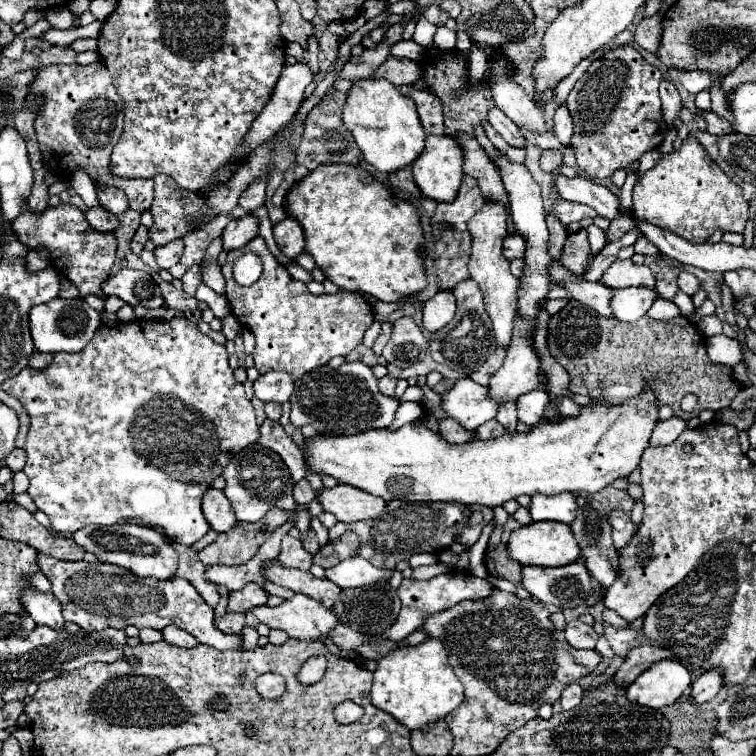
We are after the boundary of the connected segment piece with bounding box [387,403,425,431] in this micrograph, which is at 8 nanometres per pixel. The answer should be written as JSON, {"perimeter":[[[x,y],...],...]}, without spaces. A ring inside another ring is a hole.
{"perimeter":[[[401,403],[397,413],[395,413],[395,419],[393,423],[387,427],[387,431],[395,431],[407,423],[413,423],[413,421],[419,421],[425,417],[425,409],[421,403]]]}

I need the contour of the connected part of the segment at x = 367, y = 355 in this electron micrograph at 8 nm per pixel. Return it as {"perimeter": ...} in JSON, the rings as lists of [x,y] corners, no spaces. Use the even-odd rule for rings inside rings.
{"perimeter":[[[359,345],[357,349],[353,349],[353,351],[345,357],[345,361],[361,361],[361,363],[365,363],[365,365],[369,365],[369,367],[387,365],[387,361],[383,361],[383,357],[375,355],[375,353],[373,353],[371,349],[367,349],[365,345]]]}

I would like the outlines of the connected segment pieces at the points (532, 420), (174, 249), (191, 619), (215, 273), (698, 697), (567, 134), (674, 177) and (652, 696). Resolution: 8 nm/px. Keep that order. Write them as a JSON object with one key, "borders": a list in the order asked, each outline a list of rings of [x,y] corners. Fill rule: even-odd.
{"borders":[[[[543,389],[525,393],[523,397],[517,399],[519,421],[525,423],[527,427],[537,425],[543,419],[543,411],[545,411],[547,403],[549,403],[549,399],[547,399],[547,393],[543,393]]],[[[181,239],[171,241],[171,243],[155,249],[155,259],[157,259],[157,265],[159,265],[161,269],[169,269],[169,267],[173,267],[175,263],[179,263],[181,255],[183,255],[183,241],[181,241]]],[[[39,553],[39,569],[53,583],[53,595],[59,599],[63,607],[65,621],[77,623],[85,631],[103,631],[107,627],[151,627],[161,631],[167,625],[177,625],[189,635],[193,635],[199,643],[211,645],[219,651],[241,651],[243,635],[225,635],[215,629],[213,609],[203,601],[203,597],[195,591],[195,587],[187,579],[139,579],[131,571],[123,567],[115,567],[109,563],[91,565],[87,561],[59,561]]],[[[217,261],[215,263],[211,263],[211,265],[201,265],[203,267],[203,281],[205,281],[205,285],[209,285],[215,293],[225,293],[225,279],[223,279],[223,275],[221,275],[221,269],[219,269],[219,265],[217,265]]],[[[711,669],[711,671],[703,673],[703,675],[691,685],[691,693],[689,693],[691,703],[693,703],[693,705],[703,705],[703,703],[711,701],[711,699],[719,693],[721,687],[723,687],[723,681],[721,681],[721,675],[719,675],[717,669]]],[[[561,105],[553,115],[553,135],[559,139],[561,145],[569,145],[569,139],[573,135],[573,121],[565,105]]],[[[685,139],[679,151],[673,151],[671,155],[663,155],[661,161],[643,175],[643,179],[633,189],[633,217],[651,221],[653,225],[659,225],[663,229],[669,229],[671,233],[691,241],[691,243],[705,243],[709,235],[713,235],[717,229],[731,231],[731,233],[743,233],[745,223],[749,221],[749,203],[743,197],[743,189],[733,183],[703,151],[697,139]]],[[[663,659],[645,669],[629,687],[627,699],[651,709],[663,709],[675,703],[691,685],[691,673],[687,665]]]]}

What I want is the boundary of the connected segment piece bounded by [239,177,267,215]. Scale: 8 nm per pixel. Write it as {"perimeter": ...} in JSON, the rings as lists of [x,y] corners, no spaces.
{"perimeter":[[[261,177],[261,179],[255,181],[255,183],[251,183],[249,189],[243,193],[243,197],[239,199],[239,205],[241,205],[247,213],[253,215],[255,209],[259,209],[261,205],[265,205],[265,199],[267,199],[267,195],[265,195],[265,187],[267,187],[265,177]]]}

